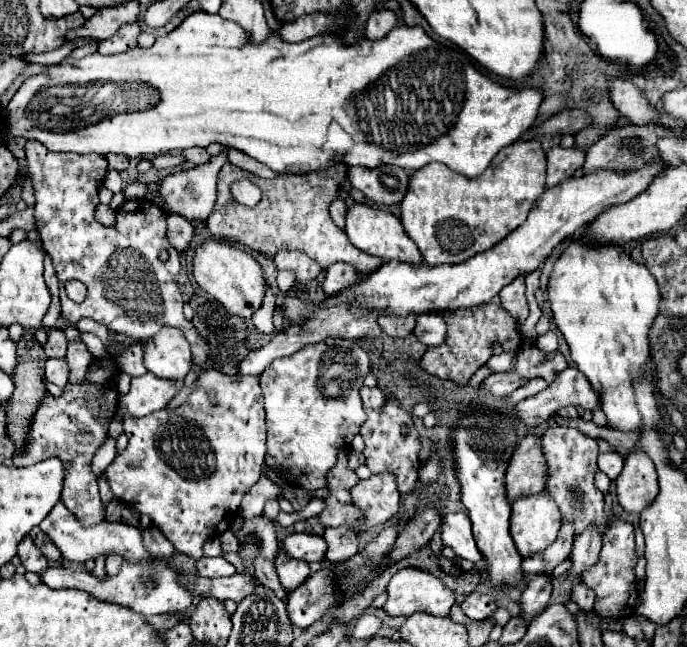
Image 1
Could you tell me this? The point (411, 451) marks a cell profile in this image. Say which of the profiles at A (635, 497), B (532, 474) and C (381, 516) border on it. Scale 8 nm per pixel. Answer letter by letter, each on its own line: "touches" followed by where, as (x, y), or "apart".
A: apart
B: apart
C: touches (394, 479)

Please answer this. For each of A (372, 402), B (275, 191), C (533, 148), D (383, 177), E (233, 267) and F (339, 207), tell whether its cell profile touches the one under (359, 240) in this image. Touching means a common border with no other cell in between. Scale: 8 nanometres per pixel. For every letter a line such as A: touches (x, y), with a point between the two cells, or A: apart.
A: apart
B: touches (359, 249)
C: touches (409, 236)
D: touches (379, 206)
E: apart
F: touches (346, 216)

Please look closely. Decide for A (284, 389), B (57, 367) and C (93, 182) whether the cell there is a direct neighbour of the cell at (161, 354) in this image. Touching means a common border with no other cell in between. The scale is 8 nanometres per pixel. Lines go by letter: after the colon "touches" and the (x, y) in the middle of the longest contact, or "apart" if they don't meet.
A: apart
B: apart
C: touches (178, 333)

